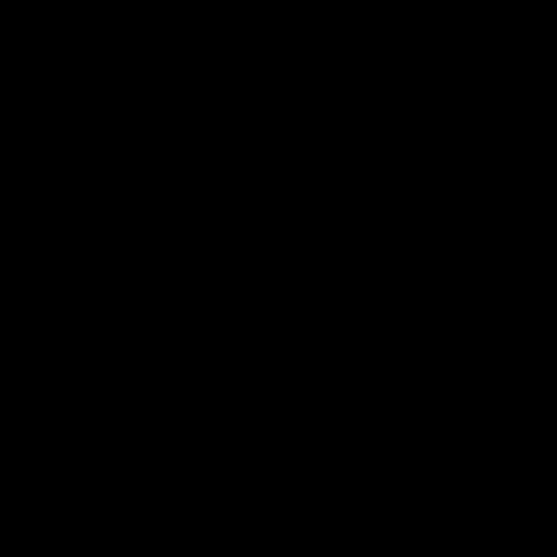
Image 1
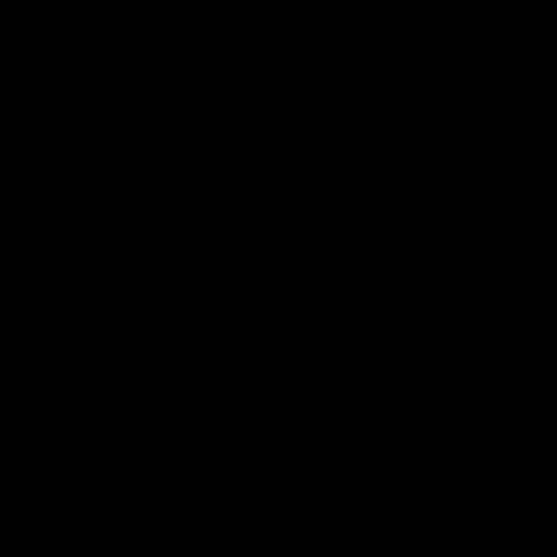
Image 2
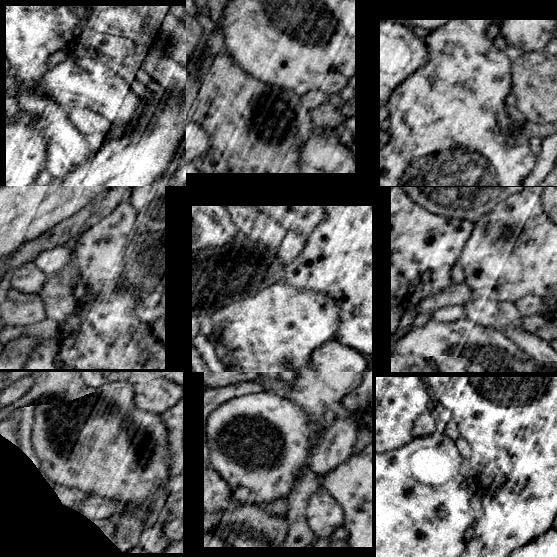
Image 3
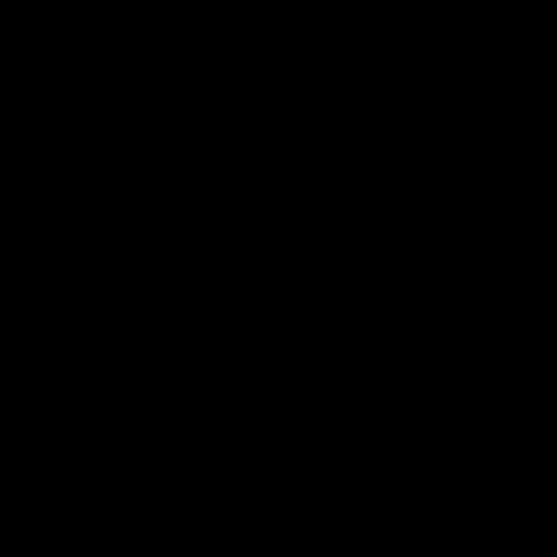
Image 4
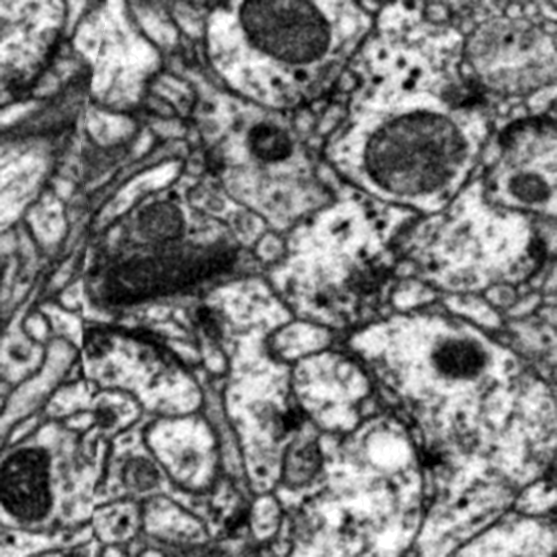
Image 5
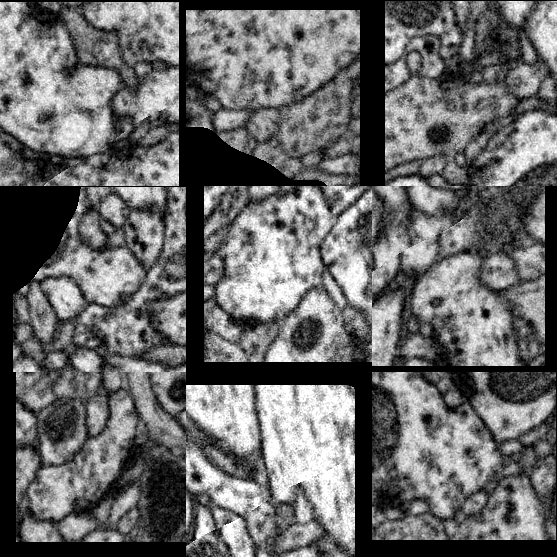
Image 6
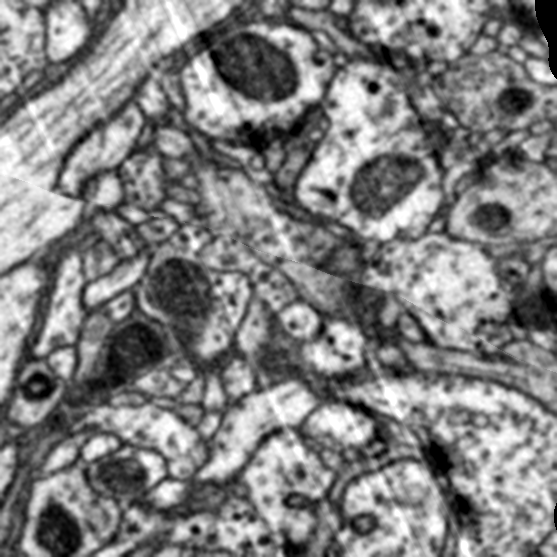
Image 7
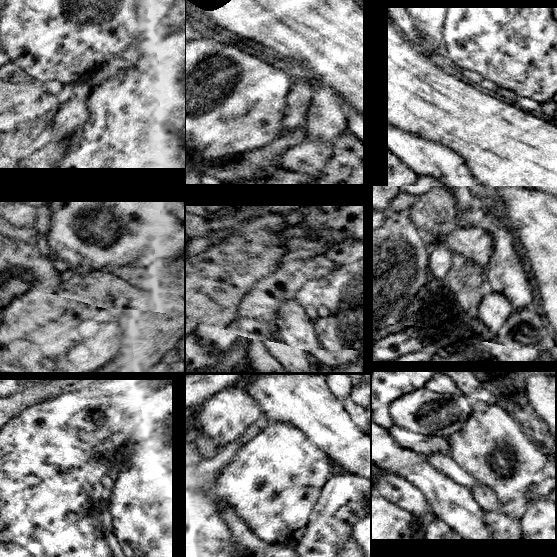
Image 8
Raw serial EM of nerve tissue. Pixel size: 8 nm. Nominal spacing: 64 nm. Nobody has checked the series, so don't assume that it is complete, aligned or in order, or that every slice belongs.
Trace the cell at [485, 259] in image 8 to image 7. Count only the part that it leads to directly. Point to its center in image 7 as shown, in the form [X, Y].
[95, 293]

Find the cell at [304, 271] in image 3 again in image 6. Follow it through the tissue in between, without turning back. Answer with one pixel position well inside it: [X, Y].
[473, 320]

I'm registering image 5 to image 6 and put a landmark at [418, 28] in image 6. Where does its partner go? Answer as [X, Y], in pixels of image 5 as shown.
[185, 214]

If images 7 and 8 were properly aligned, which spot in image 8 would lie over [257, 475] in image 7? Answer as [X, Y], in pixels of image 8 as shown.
[313, 458]

